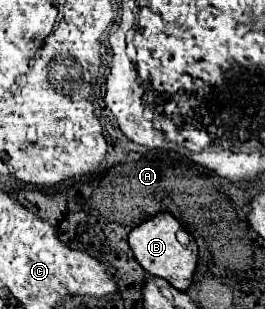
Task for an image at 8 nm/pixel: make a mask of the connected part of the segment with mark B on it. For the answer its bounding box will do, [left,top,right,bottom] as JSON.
[129,214,197,292]

